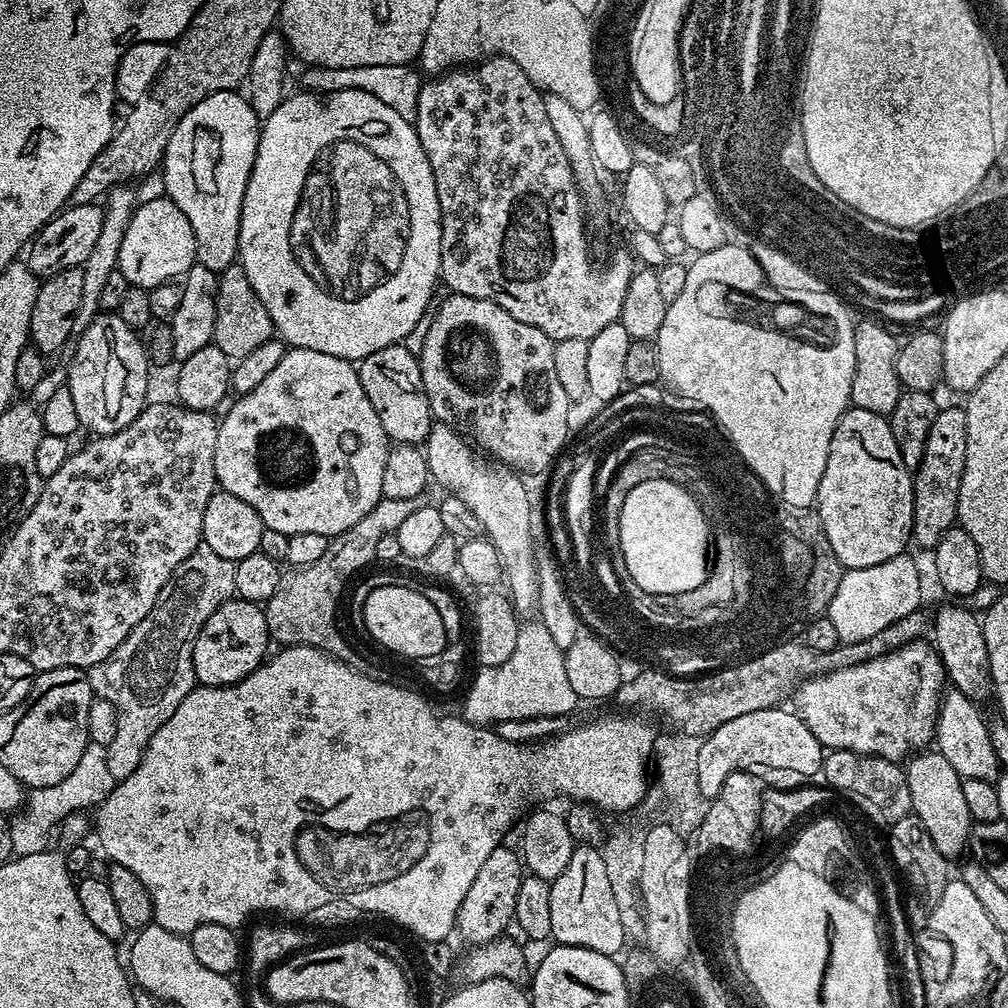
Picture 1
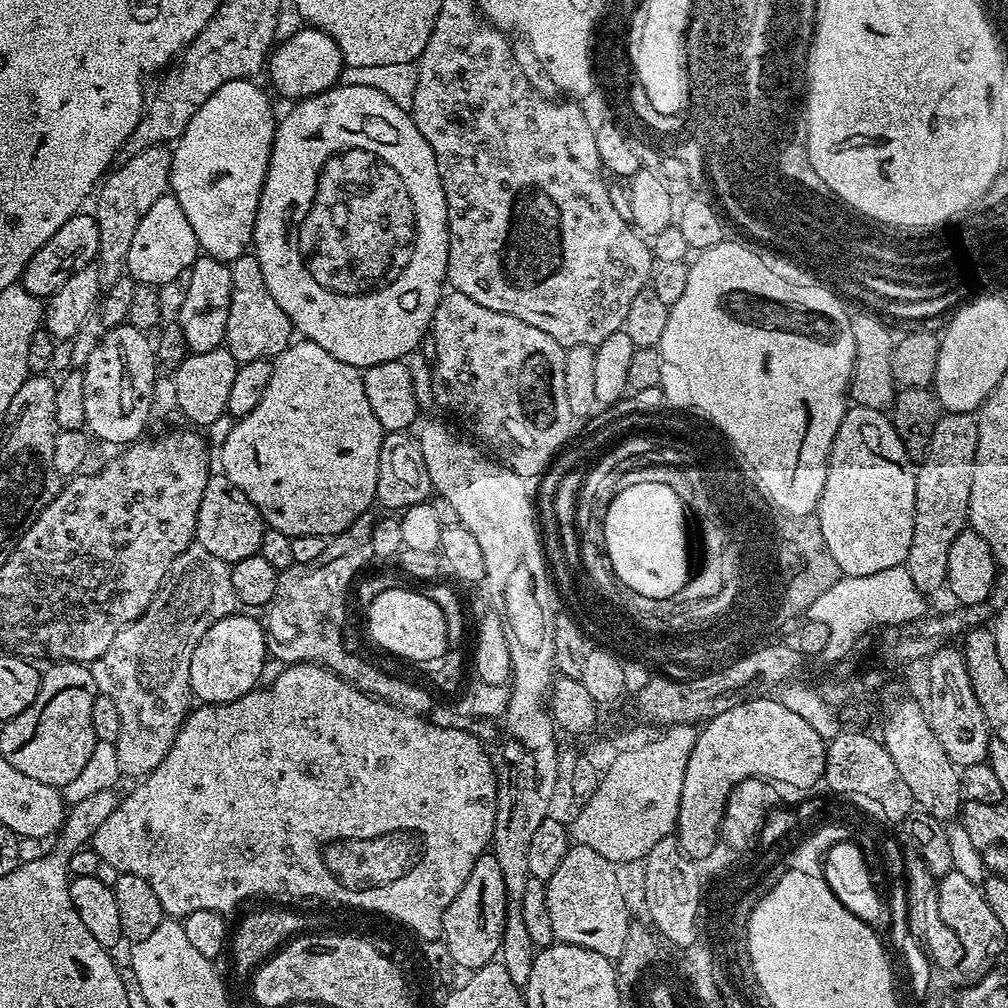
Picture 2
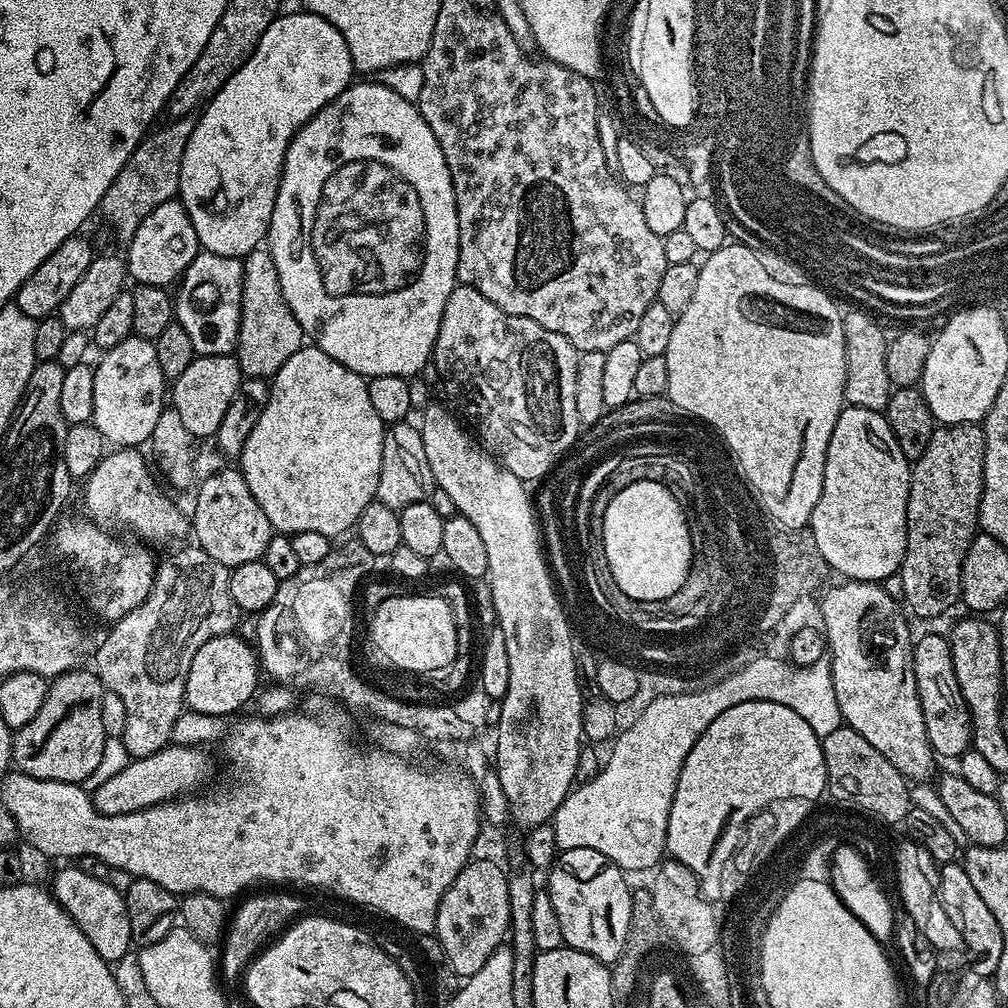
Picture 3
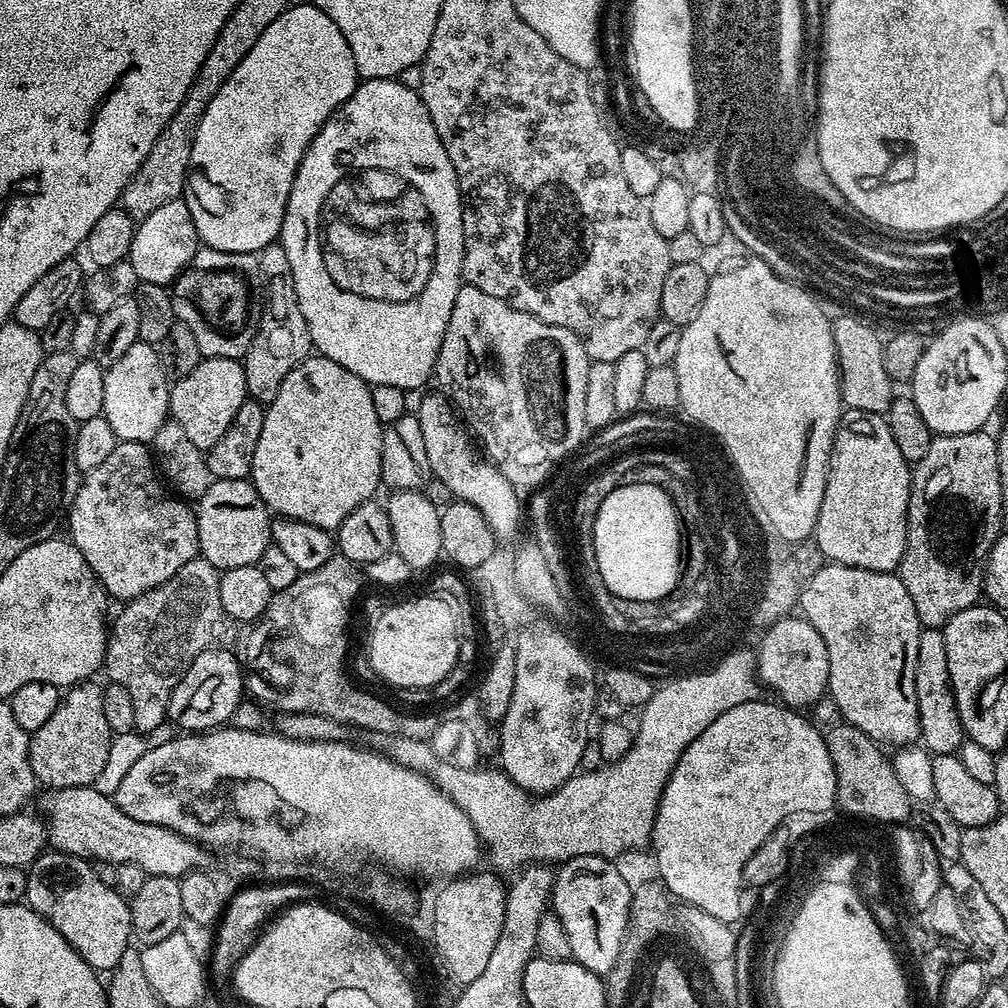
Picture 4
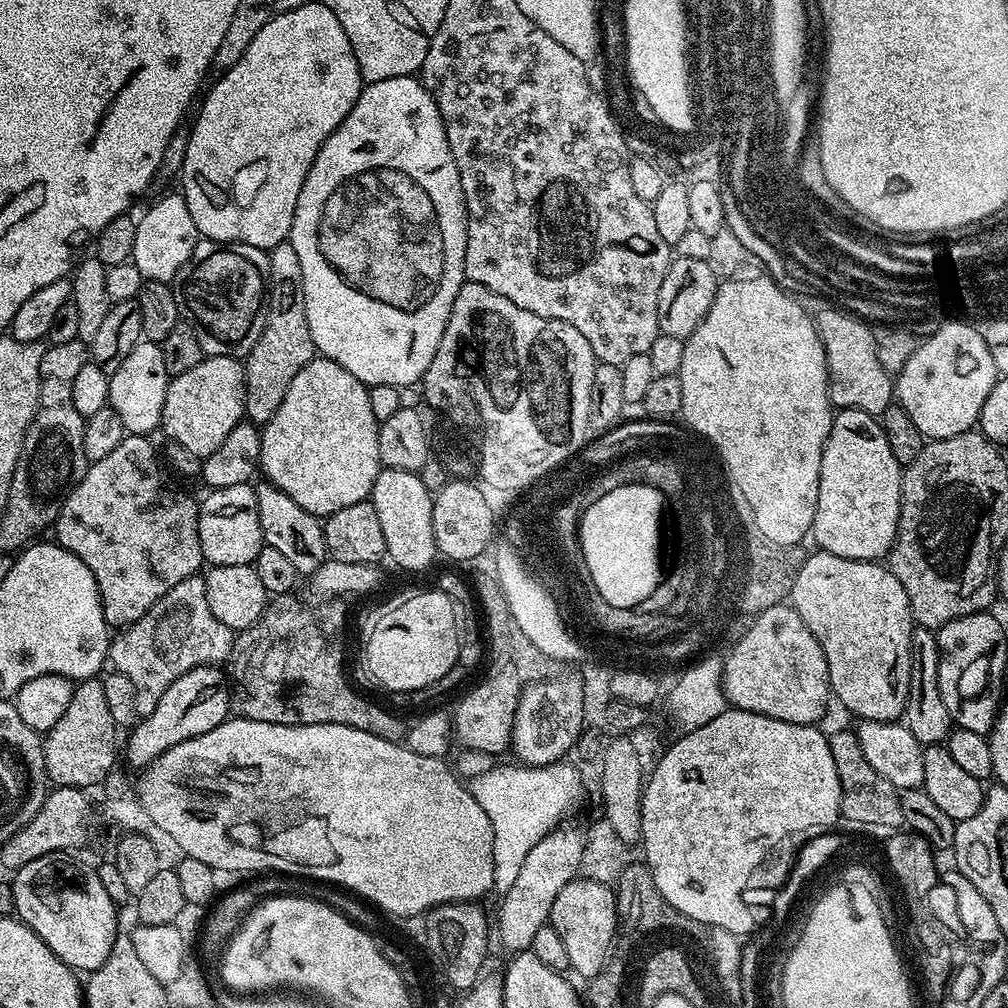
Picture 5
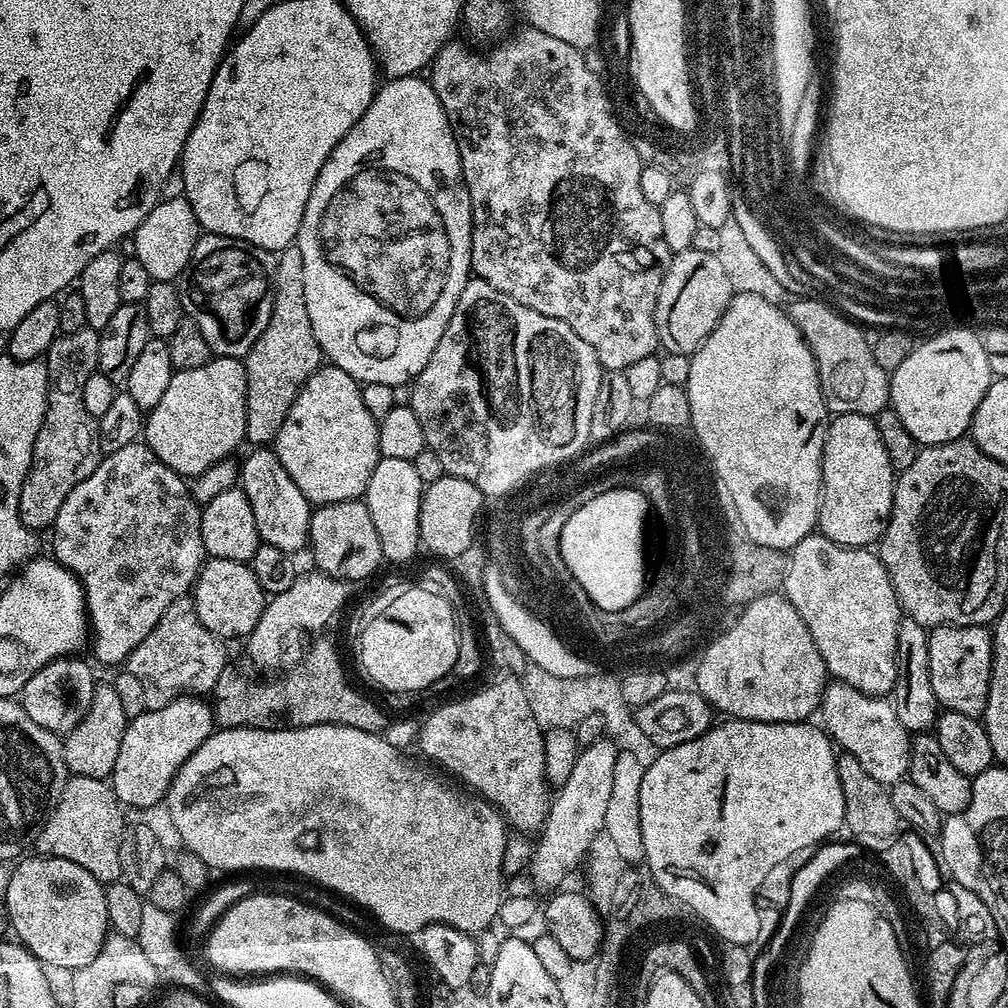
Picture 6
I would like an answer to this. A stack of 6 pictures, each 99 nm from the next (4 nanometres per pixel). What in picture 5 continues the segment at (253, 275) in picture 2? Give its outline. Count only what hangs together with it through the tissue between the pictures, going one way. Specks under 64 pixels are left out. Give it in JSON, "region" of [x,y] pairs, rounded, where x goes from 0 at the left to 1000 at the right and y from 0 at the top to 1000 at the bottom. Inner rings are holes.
{"region":[[[288,240],[272,244],[266,250],[266,259],[269,281],[279,282],[279,286],[275,290],[273,287],[260,331],[241,358],[242,411],[255,423],[266,421],[268,415],[272,415],[276,403],[280,403],[280,395],[284,395],[284,387],[288,387],[288,379],[292,379],[292,371],[296,371],[296,367],[300,367],[300,363],[304,363],[304,359],[314,352],[308,335],[308,323],[304,319],[302,288],[298,285],[300,263],[296,261],[292,244]]]}

